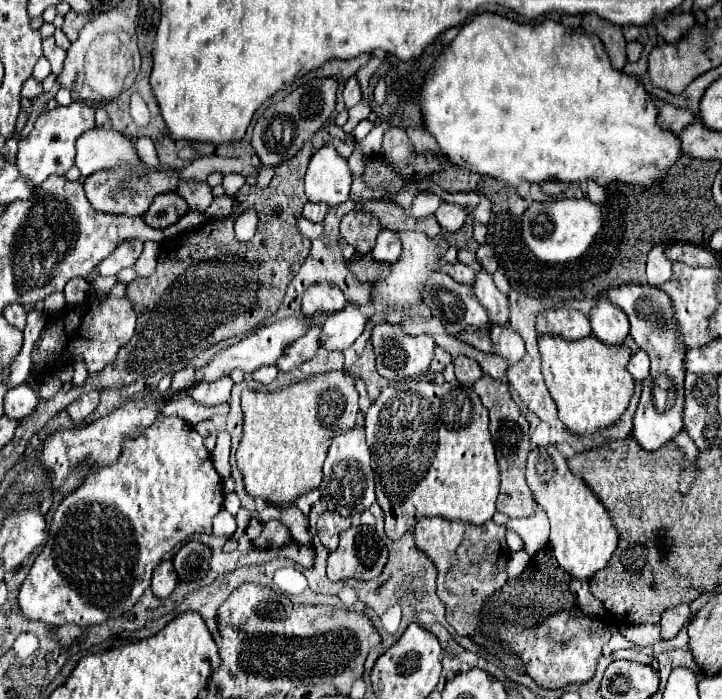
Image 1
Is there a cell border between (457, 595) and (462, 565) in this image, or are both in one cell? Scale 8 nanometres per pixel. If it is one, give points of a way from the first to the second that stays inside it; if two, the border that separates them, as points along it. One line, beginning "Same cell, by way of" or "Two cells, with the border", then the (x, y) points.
Same cell, by way of (459, 580)

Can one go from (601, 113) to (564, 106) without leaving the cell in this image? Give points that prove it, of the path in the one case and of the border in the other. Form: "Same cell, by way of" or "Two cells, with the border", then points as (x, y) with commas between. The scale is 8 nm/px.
Same cell, by way of (583, 111)

